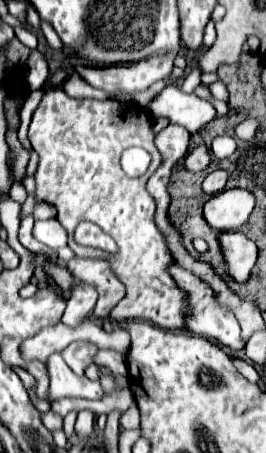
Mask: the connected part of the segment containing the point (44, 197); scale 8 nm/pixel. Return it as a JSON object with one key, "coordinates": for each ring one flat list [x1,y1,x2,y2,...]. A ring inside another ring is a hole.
{"coordinates":[[51,87,33,113,29,141,39,155,39,167,35,173,37,199,55,205,57,221,67,229,69,247,75,255,93,257,95,253,95,249,85,249,73,241,73,229,81,221,97,223,119,245,117,255,105,253,103,257,125,285,125,297,117,303,117,309,109,313,109,319,113,323,141,319,173,331,183,329,185,293,181,293,165,271,171,263,171,255,163,235,153,223,155,203,145,189,147,179,161,165,161,153,153,143,155,133,151,131,151,123,153,119,135,103,73,99,63,87],[133,145,147,149,151,155,147,173,137,179,127,177,119,165,121,151]]}

